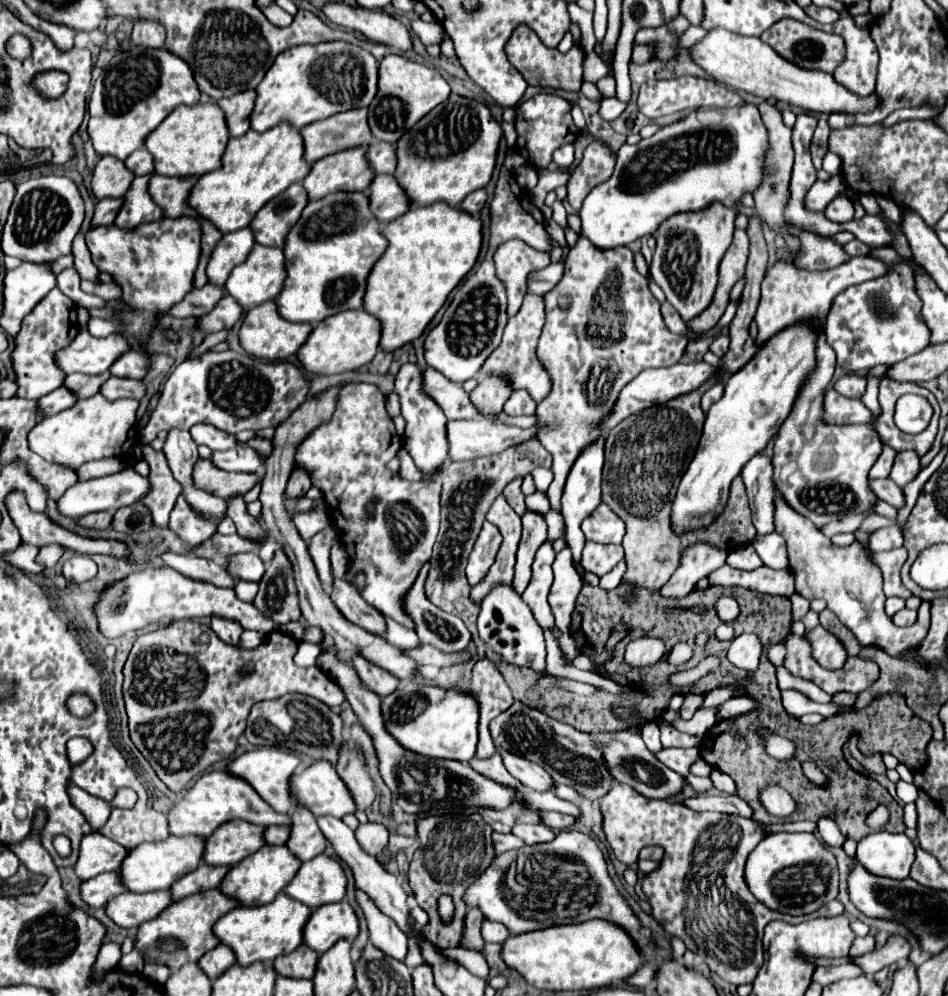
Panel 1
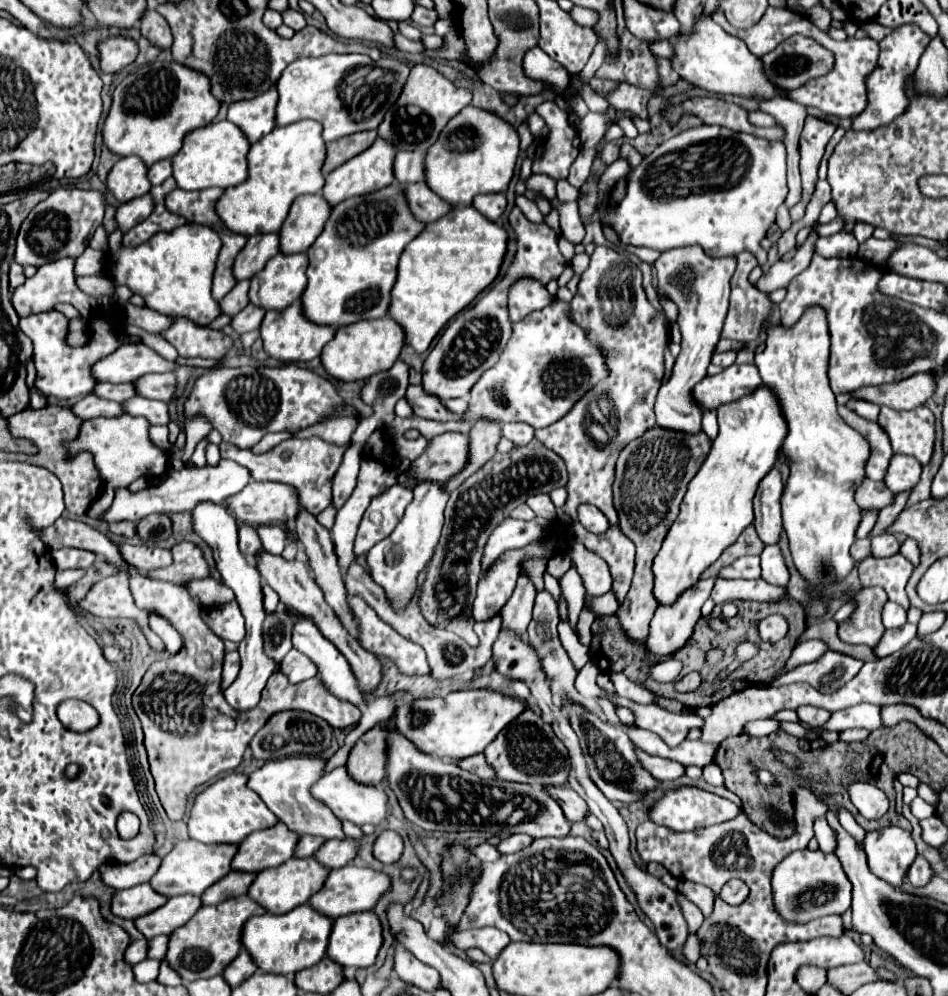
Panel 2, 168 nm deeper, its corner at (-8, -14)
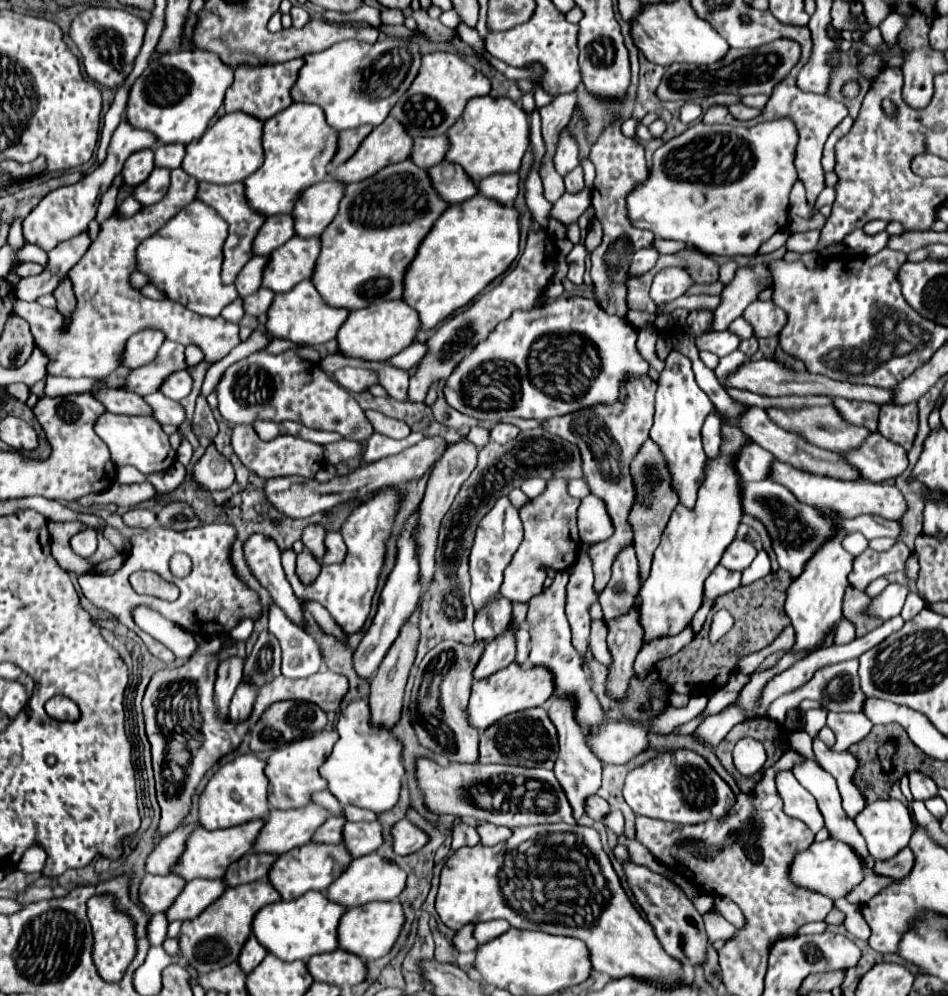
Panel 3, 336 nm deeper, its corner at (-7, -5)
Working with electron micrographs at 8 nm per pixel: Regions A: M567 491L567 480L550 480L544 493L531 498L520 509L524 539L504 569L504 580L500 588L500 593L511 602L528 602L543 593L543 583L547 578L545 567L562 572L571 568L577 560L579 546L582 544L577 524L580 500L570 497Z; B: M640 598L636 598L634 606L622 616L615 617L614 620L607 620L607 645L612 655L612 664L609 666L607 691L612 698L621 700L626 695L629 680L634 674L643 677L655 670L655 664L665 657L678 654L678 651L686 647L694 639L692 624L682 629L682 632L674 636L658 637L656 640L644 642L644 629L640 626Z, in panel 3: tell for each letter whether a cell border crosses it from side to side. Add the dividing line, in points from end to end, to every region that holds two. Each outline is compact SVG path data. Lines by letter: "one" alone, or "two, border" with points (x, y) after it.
A: one
B: two, border (645, 642), (634, 658), (633, 669), (636, 673)

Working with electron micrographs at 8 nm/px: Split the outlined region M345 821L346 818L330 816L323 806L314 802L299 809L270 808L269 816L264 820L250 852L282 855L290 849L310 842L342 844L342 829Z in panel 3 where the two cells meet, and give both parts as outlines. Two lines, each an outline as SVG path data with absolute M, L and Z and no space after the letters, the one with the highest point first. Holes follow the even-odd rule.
M314 802L299 809L280 810L270 808L269 816L264 820L250 852L282 855L290 851L290 849L295 849L295 847L310 843L312 836L316 833L316 829L318 829L329 816L329 813L323 806Z
M327 817L327 820L316 829L311 842L319 842L319 844L342 844L342 829L345 821L346 818Z

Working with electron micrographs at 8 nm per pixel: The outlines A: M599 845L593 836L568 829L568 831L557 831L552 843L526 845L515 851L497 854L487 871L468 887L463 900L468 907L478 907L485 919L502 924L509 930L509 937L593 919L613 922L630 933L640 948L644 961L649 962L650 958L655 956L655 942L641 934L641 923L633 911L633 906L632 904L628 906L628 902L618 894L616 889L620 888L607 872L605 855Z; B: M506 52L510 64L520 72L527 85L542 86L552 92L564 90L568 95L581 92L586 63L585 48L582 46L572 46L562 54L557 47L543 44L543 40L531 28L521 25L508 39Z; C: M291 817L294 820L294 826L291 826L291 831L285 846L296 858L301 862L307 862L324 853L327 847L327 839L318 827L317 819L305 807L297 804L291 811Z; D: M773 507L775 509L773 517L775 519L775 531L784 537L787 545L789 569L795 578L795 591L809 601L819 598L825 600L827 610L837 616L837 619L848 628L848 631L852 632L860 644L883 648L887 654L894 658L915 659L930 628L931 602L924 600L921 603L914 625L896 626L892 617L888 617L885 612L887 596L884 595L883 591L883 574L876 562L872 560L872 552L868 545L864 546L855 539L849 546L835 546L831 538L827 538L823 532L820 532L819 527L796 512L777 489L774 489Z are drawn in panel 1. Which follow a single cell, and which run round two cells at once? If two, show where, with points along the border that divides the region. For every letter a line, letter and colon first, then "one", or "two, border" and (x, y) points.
A: one
B: one
C: one
D: one

